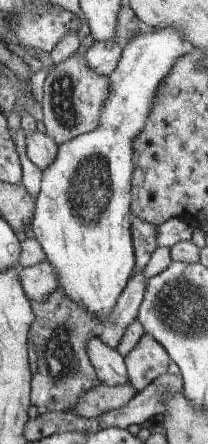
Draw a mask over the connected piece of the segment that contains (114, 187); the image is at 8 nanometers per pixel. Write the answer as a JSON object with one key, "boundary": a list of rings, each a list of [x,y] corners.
{"boundary":[[[145,28],[134,35],[123,49],[116,69],[109,75],[110,95],[100,111],[98,129],[75,137],[58,146],[54,163],[42,172],[40,192],[36,198],[36,211],[32,218],[29,233],[42,246],[46,260],[56,273],[58,289],[62,289],[78,307],[90,311],[98,317],[100,325],[106,323],[108,315],[119,303],[124,288],[135,271],[135,248],[132,241],[132,179],[135,173],[132,141],[144,129],[148,113],[156,101],[156,93],[162,87],[164,77],[187,51],[187,42],[176,29]]]}

